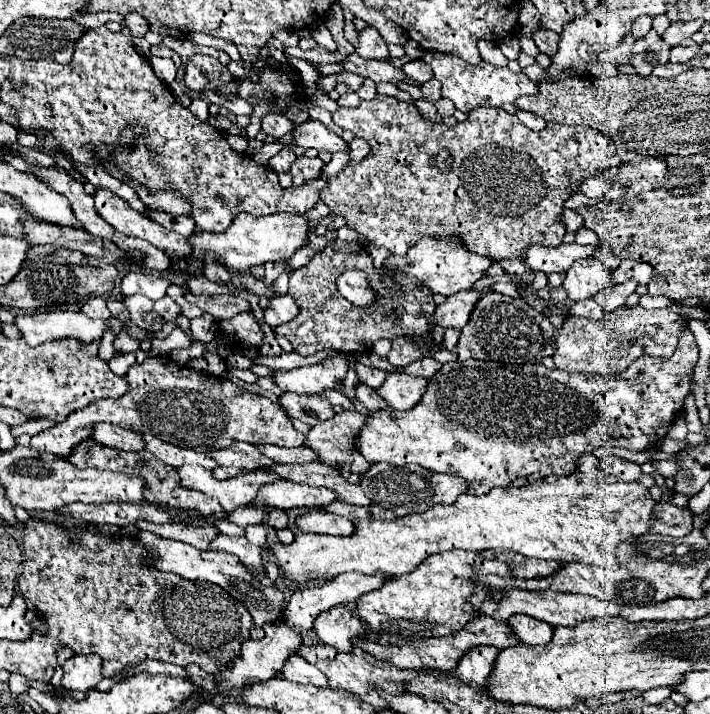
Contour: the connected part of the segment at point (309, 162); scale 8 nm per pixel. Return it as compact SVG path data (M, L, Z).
M297 157L291 165L291 175L293 175L293 185L303 185L311 179L317 179L321 175L323 169L323 161L321 159L311 159L311 157Z

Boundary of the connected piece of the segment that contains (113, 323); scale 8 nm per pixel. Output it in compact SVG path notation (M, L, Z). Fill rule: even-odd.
M49 311L49 313L37 313L37 315L23 315L23 317L15 317L15 325L17 329L21 331L21 337L31 345L31 347L37 347L41 343L47 343L47 341L55 341L55 339L63 339L63 337L79 337L81 341L89 343L93 339L101 339L103 337L103 331L105 327L111 327L115 333L119 333L121 329L127 329L127 333L141 341L145 339L149 333L139 329L137 325L133 325L133 321L127 321L127 323L121 323L117 319L109 319L109 321L99 321L99 319L89 319L87 315L83 313L73 313L73 311Z

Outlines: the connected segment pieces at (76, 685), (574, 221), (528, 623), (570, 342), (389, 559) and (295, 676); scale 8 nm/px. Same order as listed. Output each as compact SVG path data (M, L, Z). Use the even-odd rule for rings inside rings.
M73 655L61 665L61 669L61 687L69 691L87 691L103 679L101 659L97 655Z
M565 209L565 211L563 211L563 223L565 223L567 231L573 231L573 233L583 227L581 217L579 217L575 211L571 211L571 209Z
M513 615L513 619L509 619L509 627L519 643L531 647L547 645L553 637L553 627L549 623L541 623L529 615Z
M617 309L607 313L601 321L573 317L565 319L557 333L557 351L553 361L559 369L569 373L595 373L595 375L617 375L629 363L641 355L671 357L681 333L689 327L689 321L669 309Z
M589 453L583 455L577 471L569 477L545 477L537 483L529 483L527 487L507 487L497 489L493 487L487 495L459 495L457 503L453 505L433 505L425 513L419 515L405 515L393 521L369 521L369 519L355 519L355 531L347 537L333 537L333 535L313 535L313 533L299 533L293 543L271 543L261 549L261 567L265 569L267 563L277 565L283 575L293 583L307 583L307 581L321 581L333 579L347 571L357 571L363 575L405 575L413 571L421 561L429 555L465 549L465 551L485 551L485 549L511 549L525 557L535 559L559 559L559 561L579 561L587 565L601 565L601 567L615 567L617 559L613 555L615 547L637 535L645 535L651 529L651 509L655 501L651 499L647 487L639 483L623 483L617 481L613 475L605 475L599 469L599 459Z
M289 655L289 659L285 661L285 665L281 669L281 675L287 681L311 683L315 687L327 687L325 675L321 675L321 671L317 667L313 667L311 663L307 663L305 659L301 659L299 655Z

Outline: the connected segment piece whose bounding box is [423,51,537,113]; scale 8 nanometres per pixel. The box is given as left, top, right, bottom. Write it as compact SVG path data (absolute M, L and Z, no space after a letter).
M427 51L423 61L433 69L433 77L441 81L441 97L451 99L455 109L469 113L477 107L503 107L505 103L515 103L521 95L535 95L537 83L525 77L523 73L513 73L509 67L497 67L487 61L479 61L479 65L469 65L457 55L447 55L439 51Z

